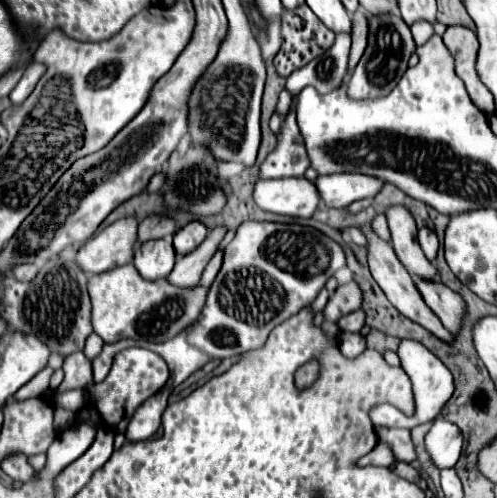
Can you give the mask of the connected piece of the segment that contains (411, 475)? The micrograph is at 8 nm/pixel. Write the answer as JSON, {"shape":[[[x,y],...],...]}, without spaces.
{"shape":[[[395,462],[395,464],[391,466],[391,470],[393,470],[397,476],[407,478],[407,480],[411,480],[411,482],[419,482],[419,480],[421,480],[419,470],[415,470],[415,468],[413,468],[411,464],[407,464],[407,462]]]}

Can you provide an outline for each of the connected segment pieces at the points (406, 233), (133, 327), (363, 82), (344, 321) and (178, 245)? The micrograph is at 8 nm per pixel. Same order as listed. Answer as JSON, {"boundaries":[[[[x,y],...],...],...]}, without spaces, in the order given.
{"boundaries":[[[[391,206],[387,210],[387,222],[391,228],[391,244],[397,258],[409,270],[413,278],[439,278],[439,270],[425,258],[417,242],[417,226],[413,216],[403,206]]],[[[125,264],[91,276],[89,296],[93,304],[93,330],[103,342],[113,344],[123,338],[133,338],[159,344],[167,338],[175,338],[175,334],[195,322],[203,308],[207,288],[195,286],[195,290],[179,290],[179,286],[171,286],[165,278],[159,282],[147,282],[133,264]]],[[[387,14],[387,16],[371,16],[369,24],[369,44],[359,60],[349,84],[347,84],[347,94],[351,98],[381,98],[387,96],[401,80],[401,76],[407,70],[407,60],[411,52],[415,50],[415,42],[411,38],[409,26],[403,22],[403,18]]],[[[355,310],[351,314],[345,314],[343,318],[339,318],[339,330],[349,330],[349,332],[359,332],[365,324],[365,314],[363,310]]],[[[193,220],[193,222],[189,222],[187,226],[183,226],[183,228],[175,234],[175,238],[173,238],[175,250],[177,250],[179,254],[189,254],[191,250],[195,250],[195,248],[205,240],[205,236],[207,236],[205,224]]]]}

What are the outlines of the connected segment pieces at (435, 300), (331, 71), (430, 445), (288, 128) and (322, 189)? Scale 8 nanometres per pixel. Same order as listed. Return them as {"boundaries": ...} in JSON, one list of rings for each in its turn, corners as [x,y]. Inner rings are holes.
{"boundaries":[[[[419,280],[419,282],[421,284],[417,284],[417,288],[423,294],[427,306],[439,316],[443,326],[453,336],[459,336],[461,322],[467,314],[467,304],[461,298],[461,294],[453,292],[451,288],[447,288],[445,284],[439,284],[439,282],[427,282],[427,280]]],[[[337,34],[335,44],[327,52],[323,52],[321,56],[311,60],[301,70],[295,70],[287,78],[285,90],[293,98],[305,86],[315,86],[315,90],[319,90],[319,94],[327,94],[327,90],[335,90],[335,86],[339,86],[339,82],[347,80],[349,48],[351,48],[349,34]]],[[[437,418],[429,434],[425,436],[425,446],[431,460],[439,468],[453,468],[463,448],[461,430],[453,422]]],[[[297,98],[289,110],[289,116],[283,120],[281,142],[261,164],[261,178],[303,176],[305,170],[311,166],[307,158],[307,150],[303,146],[303,136],[295,120],[295,104],[297,104]],[[295,158],[297,158],[297,164],[295,164]]],[[[329,174],[319,176],[315,184],[321,200],[331,208],[345,208],[355,200],[375,198],[375,194],[385,186],[379,178],[367,178],[367,174]]]]}

